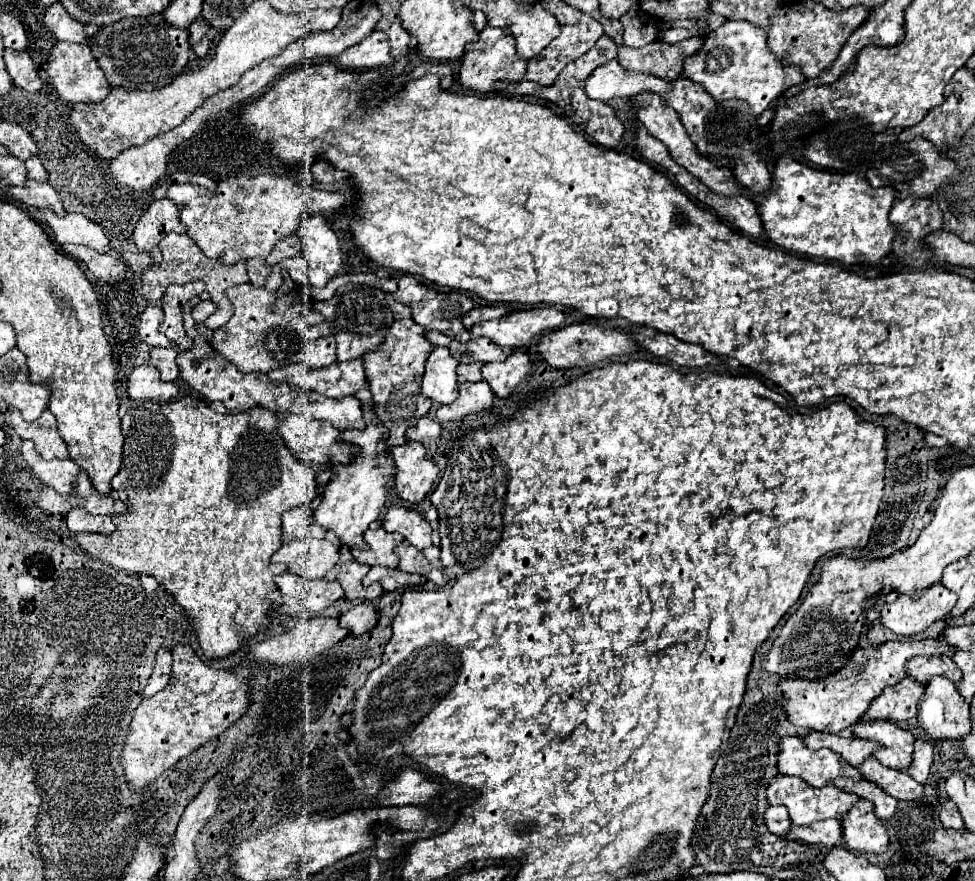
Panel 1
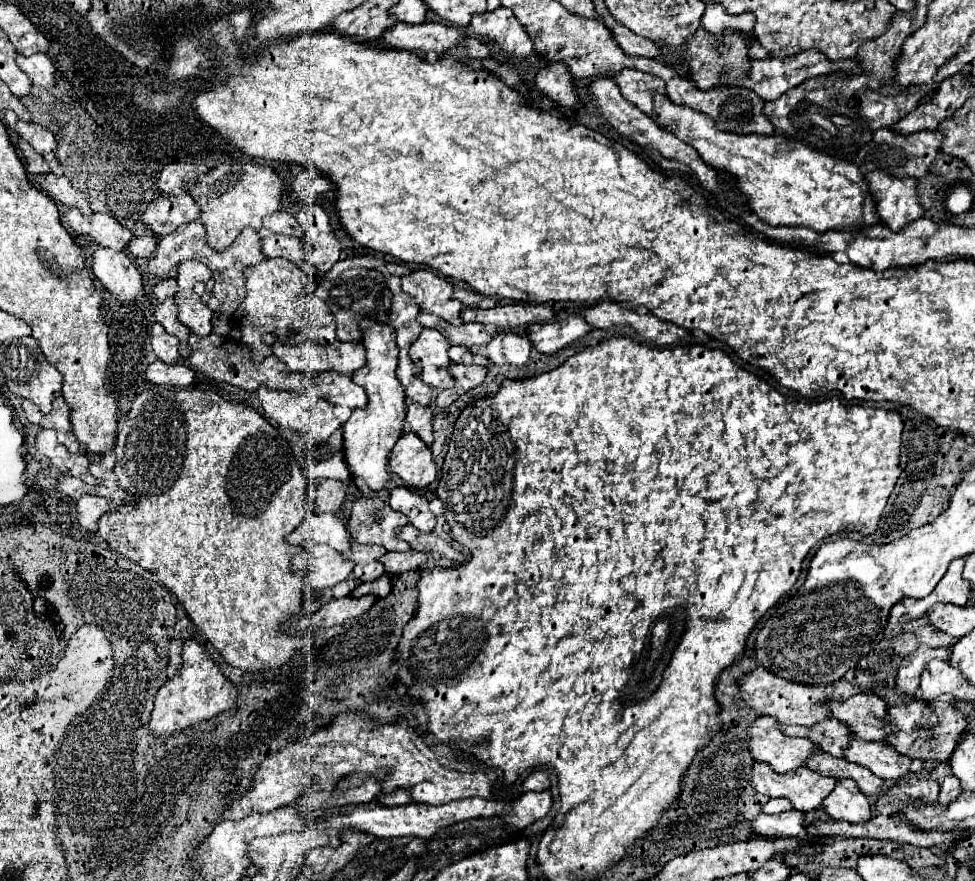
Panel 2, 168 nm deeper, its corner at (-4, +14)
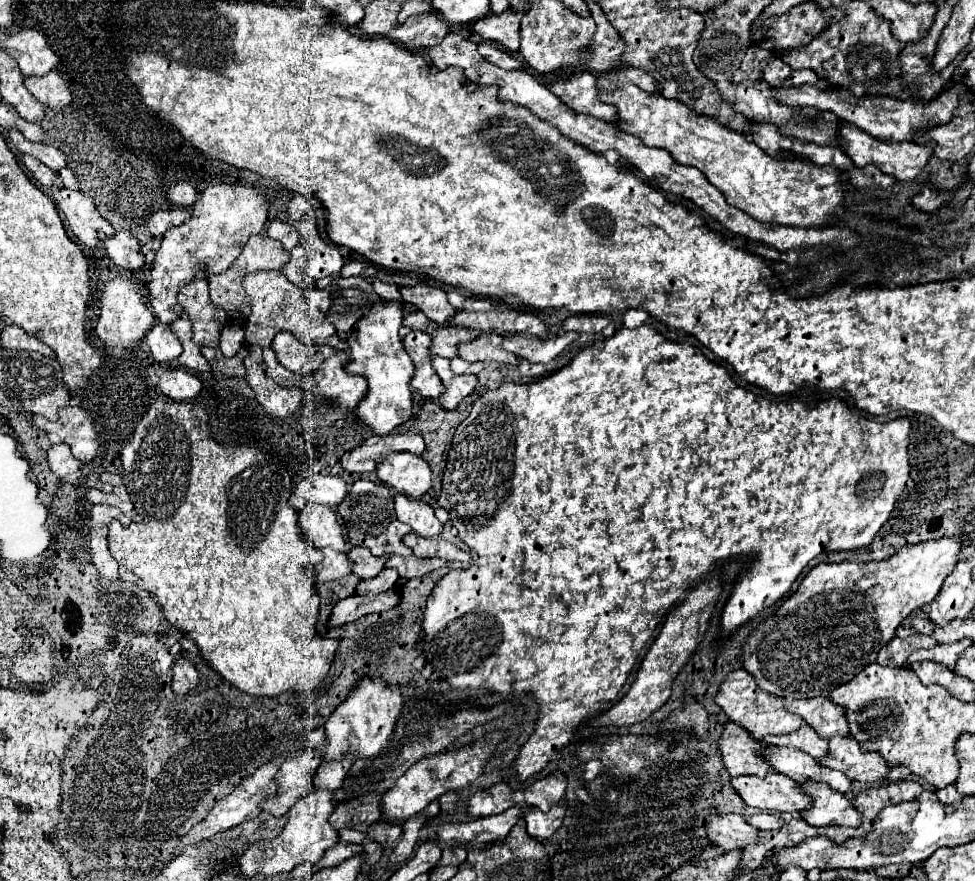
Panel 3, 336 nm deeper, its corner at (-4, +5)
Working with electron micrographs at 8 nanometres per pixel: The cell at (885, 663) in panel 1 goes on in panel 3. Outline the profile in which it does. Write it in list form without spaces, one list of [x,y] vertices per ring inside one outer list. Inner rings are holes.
[[[745,669],[731,671],[723,679],[723,683],[719,687],[719,693],[715,697],[715,703],[727,713],[727,717],[733,723],[737,723],[739,727],[749,731],[755,739],[763,739],[767,735],[791,733],[791,731],[797,731],[799,725],[803,725],[803,719],[799,719],[797,715],[785,711],[785,701],[783,699],[759,689],[755,679],[753,679],[753,675],[749,675]]]

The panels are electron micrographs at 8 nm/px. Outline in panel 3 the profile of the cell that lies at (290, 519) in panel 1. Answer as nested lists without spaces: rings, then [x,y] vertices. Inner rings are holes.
[[[313,475],[297,485],[297,495],[303,501],[315,501],[327,507],[337,507],[345,497],[347,485],[339,475]]]

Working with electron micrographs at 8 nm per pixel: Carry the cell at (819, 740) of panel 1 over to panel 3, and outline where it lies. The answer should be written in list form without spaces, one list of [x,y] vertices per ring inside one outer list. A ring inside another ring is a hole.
[[[801,725],[799,731],[793,733],[783,733],[783,735],[767,735],[765,741],[769,745],[781,745],[781,747],[795,747],[803,753],[809,753],[811,757],[819,757],[823,755],[823,751],[827,751],[827,741],[821,739],[811,727]]]

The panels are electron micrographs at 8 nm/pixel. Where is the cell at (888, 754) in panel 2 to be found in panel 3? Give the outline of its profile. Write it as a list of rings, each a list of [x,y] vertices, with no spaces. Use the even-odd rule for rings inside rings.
[[[851,737],[829,739],[827,755],[819,757],[817,763],[843,771],[849,779],[859,783],[879,783],[885,779],[889,767],[879,755],[867,755],[859,751],[859,743]]]

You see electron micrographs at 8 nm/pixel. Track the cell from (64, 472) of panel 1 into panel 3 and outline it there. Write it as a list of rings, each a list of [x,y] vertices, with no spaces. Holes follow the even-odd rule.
[[[55,443],[51,445],[49,453],[49,465],[51,465],[51,471],[57,473],[65,483],[71,483],[71,485],[85,485],[85,487],[103,487],[101,479],[97,473],[91,471],[91,467],[79,459],[73,457],[71,453],[71,447],[67,443]]]

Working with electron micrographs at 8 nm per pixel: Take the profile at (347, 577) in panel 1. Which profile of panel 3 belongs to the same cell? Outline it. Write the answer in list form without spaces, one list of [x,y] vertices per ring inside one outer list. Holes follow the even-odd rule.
[[[351,547],[347,555],[349,555],[351,563],[353,563],[353,573],[355,573],[357,577],[361,577],[361,579],[371,579],[371,577],[375,577],[375,575],[385,567],[385,563],[387,563],[387,559],[389,559],[387,555],[383,555],[383,557],[373,557],[371,551],[365,549],[365,547]]]

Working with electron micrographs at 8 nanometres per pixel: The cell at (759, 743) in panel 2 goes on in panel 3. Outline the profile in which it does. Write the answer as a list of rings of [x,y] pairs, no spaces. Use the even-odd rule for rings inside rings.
[[[731,721],[725,723],[719,739],[719,751],[721,751],[723,767],[731,777],[737,777],[737,775],[763,777],[771,771],[771,767],[767,767],[767,763],[763,763],[763,759],[755,755],[755,747],[769,747],[769,745],[767,743],[759,745],[759,741],[755,741],[739,725]]]

